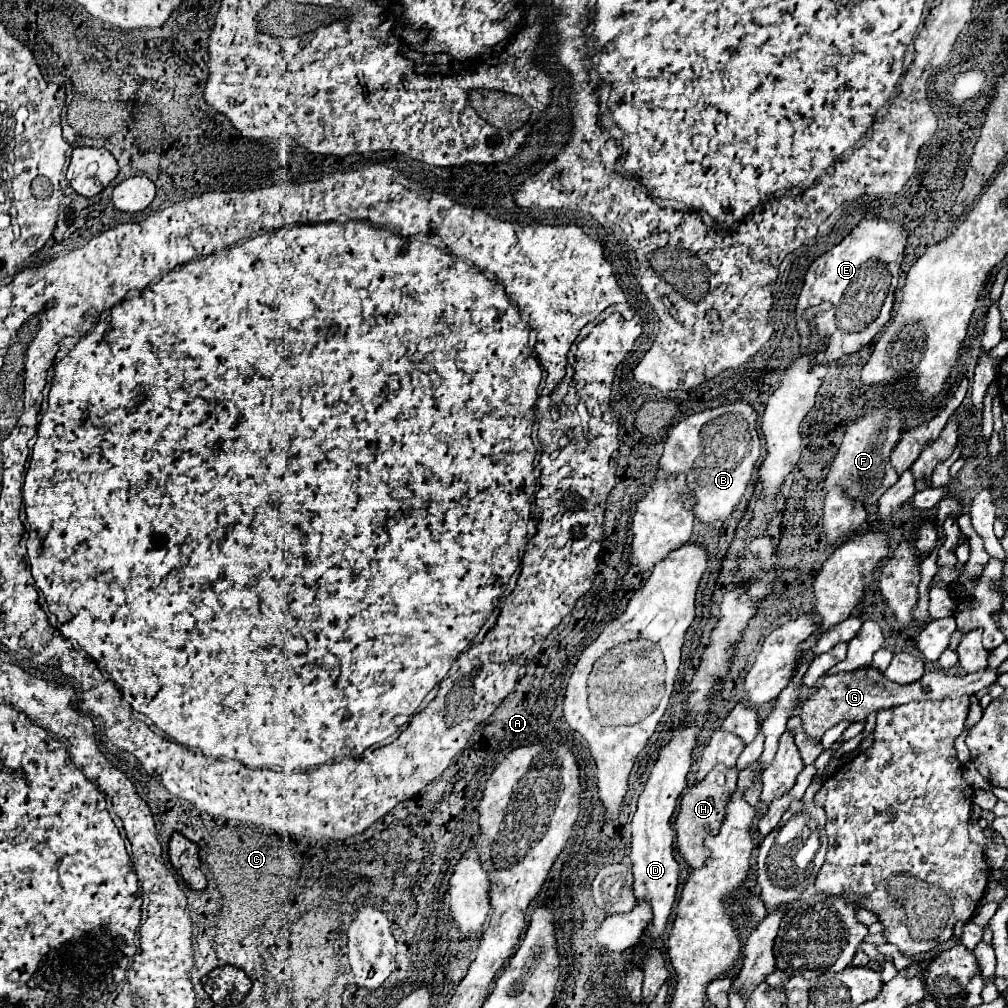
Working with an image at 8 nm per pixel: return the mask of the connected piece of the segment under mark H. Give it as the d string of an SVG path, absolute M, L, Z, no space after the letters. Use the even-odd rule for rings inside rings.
M717 764L705 780L697 782L683 798L681 798L681 810L675 820L677 828L677 840L679 840L679 850L685 862L691 868L701 868L709 856L709 850L703 846L703 840L707 836L717 836L719 828L725 820L725 806L731 798L731 794L737 788L737 768L723 768L723 764Z

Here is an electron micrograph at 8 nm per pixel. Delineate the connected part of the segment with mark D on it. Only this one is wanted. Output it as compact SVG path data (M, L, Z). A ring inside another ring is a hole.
M699 714L695 728L681 726L673 732L673 740L661 750L661 754L659 754L659 758L653 766L653 772L651 772L645 788L643 788L643 794L639 796L637 812L635 812L633 822L631 822L633 836L631 836L631 854L629 854L629 858L633 862L635 898L649 902L651 908L653 908L653 922L641 938L643 944L649 944L653 938L663 934L669 912L671 912L671 906L677 898L679 864L673 856L675 830L671 826L671 818L673 818L673 812L677 808L677 798L685 790L685 776L691 768L691 752L697 744L697 734L703 728L703 722L705 722L705 716Z

